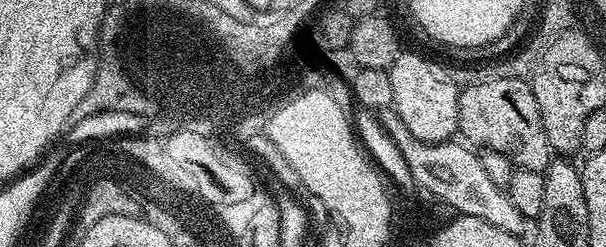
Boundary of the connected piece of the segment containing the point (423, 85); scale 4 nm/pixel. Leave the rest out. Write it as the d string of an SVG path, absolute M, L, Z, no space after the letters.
M400 52L396 60L390 65L390 79L392 80L393 110L398 113L400 120L408 124L408 132L425 142L444 142L453 139L458 134L458 96L460 89L452 84L447 77L443 63L433 62L422 54L406 54Z

